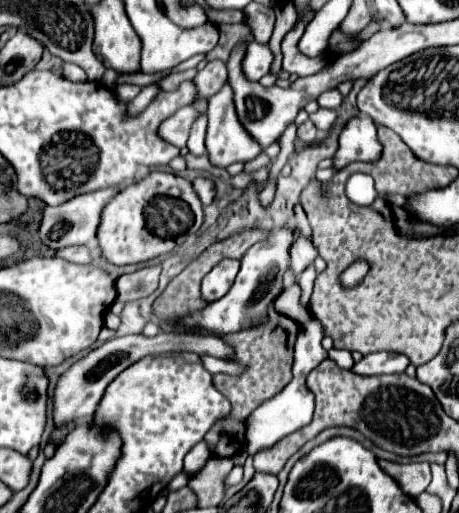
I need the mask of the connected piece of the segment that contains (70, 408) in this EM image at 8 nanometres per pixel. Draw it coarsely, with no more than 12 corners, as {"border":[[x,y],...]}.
{"border":[[217,336],[107,340],[57,382],[55,424],[89,420],[111,380],[147,354],[229,360]]}

